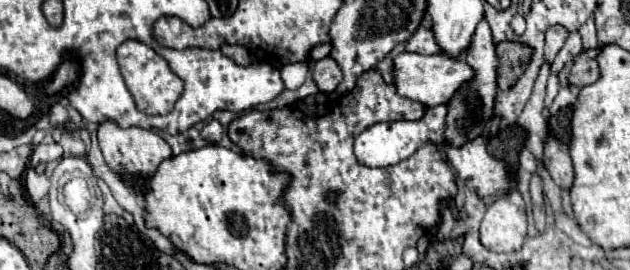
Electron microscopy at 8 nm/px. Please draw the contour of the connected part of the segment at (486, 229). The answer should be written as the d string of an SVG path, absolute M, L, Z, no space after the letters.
M518 191L488 205L480 225L480 243L496 253L512 253L526 239L526 207Z

